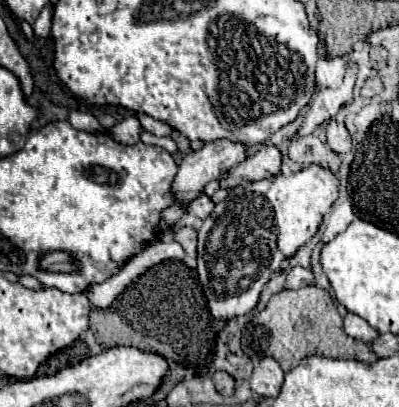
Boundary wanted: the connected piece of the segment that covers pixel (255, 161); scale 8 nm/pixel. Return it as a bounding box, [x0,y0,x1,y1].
[220,145,282,189]

